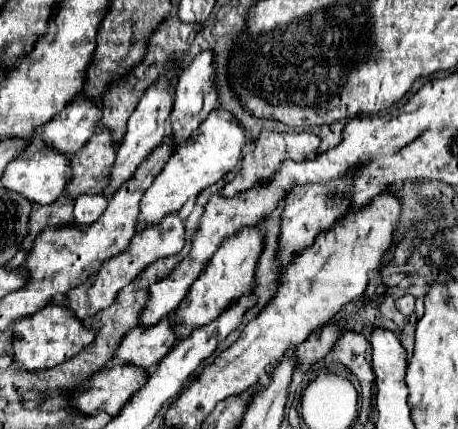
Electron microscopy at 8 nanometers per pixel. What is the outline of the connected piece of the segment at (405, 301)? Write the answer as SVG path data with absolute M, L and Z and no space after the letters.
M402 295L400 299L396 299L396 309L408 317L414 311L414 301L414 295Z

